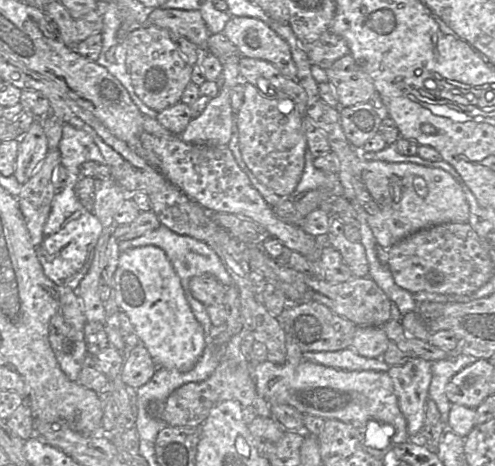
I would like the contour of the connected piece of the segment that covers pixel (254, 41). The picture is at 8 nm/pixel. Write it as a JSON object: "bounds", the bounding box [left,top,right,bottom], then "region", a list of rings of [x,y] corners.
{"bounds":[223,17,297,79],"region":[[[230,17],[223,34],[241,56],[265,60],[289,79],[296,79],[297,68],[289,45],[265,22],[252,17]]]}

